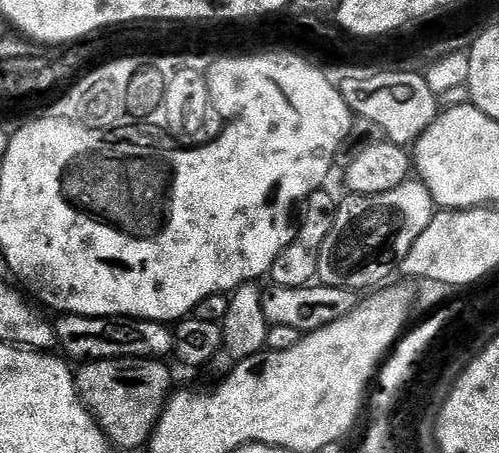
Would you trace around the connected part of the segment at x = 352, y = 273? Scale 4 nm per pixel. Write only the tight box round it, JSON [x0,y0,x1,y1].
[317,179,435,291]

